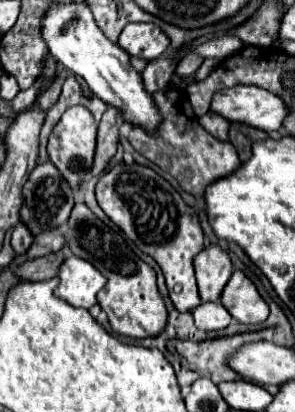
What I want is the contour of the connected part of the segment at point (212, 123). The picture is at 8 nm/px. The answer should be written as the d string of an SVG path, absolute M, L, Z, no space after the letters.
M208 111L208 113L204 113L200 119L198 119L200 123L202 123L202 127L208 131L208 133L212 133L216 139L228 139L228 121L222 117L222 115L216 115L214 111Z

